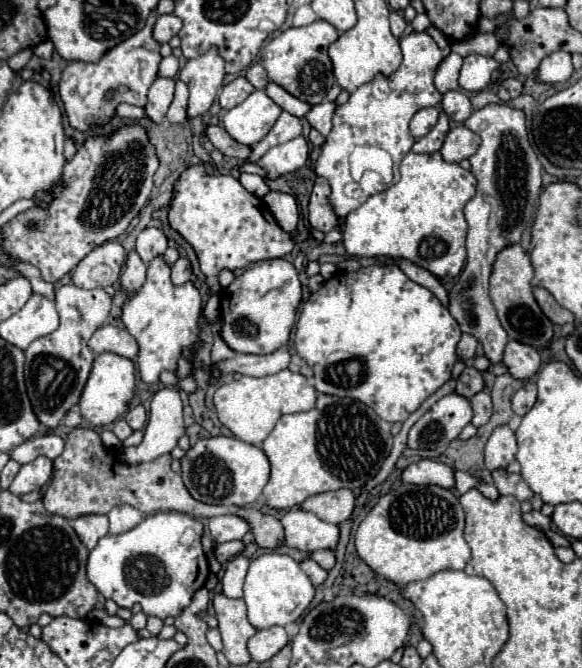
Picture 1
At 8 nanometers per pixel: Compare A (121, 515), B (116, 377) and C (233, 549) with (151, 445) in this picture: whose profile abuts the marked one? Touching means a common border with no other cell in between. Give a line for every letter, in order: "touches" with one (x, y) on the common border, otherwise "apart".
A: apart
B: apart
C: apart

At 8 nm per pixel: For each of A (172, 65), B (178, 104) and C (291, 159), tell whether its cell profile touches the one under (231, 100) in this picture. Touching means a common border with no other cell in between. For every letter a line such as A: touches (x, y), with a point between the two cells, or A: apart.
A: apart
B: apart
C: apart

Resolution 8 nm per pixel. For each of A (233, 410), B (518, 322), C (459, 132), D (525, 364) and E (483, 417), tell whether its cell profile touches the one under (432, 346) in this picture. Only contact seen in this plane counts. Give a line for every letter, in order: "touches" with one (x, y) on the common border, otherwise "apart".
A: touches (314, 387)
B: apart
C: apart
D: apart
E: apart

